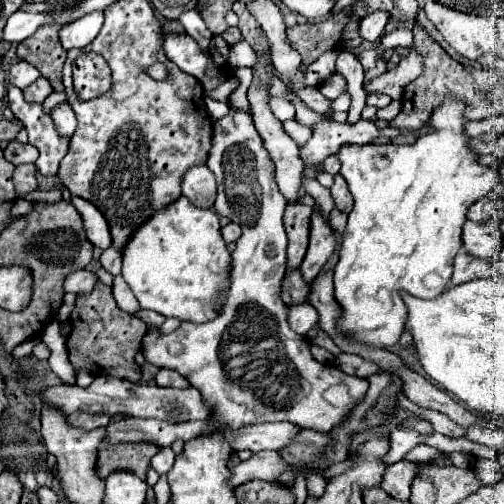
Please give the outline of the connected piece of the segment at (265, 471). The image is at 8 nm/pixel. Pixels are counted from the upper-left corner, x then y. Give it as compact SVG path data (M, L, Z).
M264 450L260 454L252 454L250 460L238 462L230 468L230 486L240 486L248 480L272 480L286 470L286 462L274 450Z

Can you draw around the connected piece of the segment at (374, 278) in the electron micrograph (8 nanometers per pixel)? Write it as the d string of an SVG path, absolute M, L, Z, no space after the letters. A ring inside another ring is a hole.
M446 98L444 104L440 108L434 110L432 118L430 118L430 126L434 128L432 134L426 134L426 136L420 136L416 140L416 144L412 146L398 146L398 144L388 144L388 146L376 146L376 144L368 144L368 146L358 146L358 144L352 144L352 146L342 146L338 156L340 156L340 162L342 162L342 168L340 168L340 174L342 178L346 180L352 196L354 196L354 208L352 212L348 214L348 224L346 224L346 230L342 234L342 246L338 250L338 264L334 268L334 298L336 302L340 304L342 308L342 316L338 320L338 330L340 334L344 334L346 338L354 340L354 342L360 342L360 344L366 344L366 346L374 346L374 348L392 348L402 332L404 332L404 324L406 324L406 304L402 302L400 298L400 292L408 292L412 296L418 296L418 298L436 298L440 296L446 288L448 288L448 282L450 282L450 276L452 276L452 264L454 264L454 256L458 254L458 250L462 248L462 226L466 222L466 214L468 214L468 208L488 196L488 192L496 186L498 178L496 178L496 172L488 166L482 166L476 162L478 154L474 154L470 148L468 148L468 136L464 134L464 104L456 98ZM376 156L384 156L388 158L388 166L378 170L374 166L374 158Z

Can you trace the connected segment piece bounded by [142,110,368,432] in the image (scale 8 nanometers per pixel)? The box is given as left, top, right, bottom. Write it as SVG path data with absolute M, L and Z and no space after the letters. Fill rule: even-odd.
M230 110L228 116L218 120L206 164L218 182L218 198L214 204L216 214L228 218L230 222L238 222L242 228L242 236L236 240L236 250L232 252L232 286L222 294L222 314L212 322L182 322L168 336L162 336L160 332L146 334L142 342L144 358L158 368L172 368L182 374L212 406L210 420L228 424L230 430L258 422L292 422L300 428L330 432L332 426L342 422L344 414L348 414L356 402L364 398L368 382L364 378L340 372L334 364L316 362L310 354L308 338L292 332L288 326L286 304L280 298L280 282L286 272L286 232L282 224L286 198L276 186L272 160L264 150L262 138L258 136L250 114Z

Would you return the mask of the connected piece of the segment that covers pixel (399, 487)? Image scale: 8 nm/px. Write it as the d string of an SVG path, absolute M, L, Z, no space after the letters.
M400 460L392 466L388 466L388 470L384 474L382 490L396 500L408 500L412 480L420 474L420 470L422 470L422 464L410 462L410 460Z

